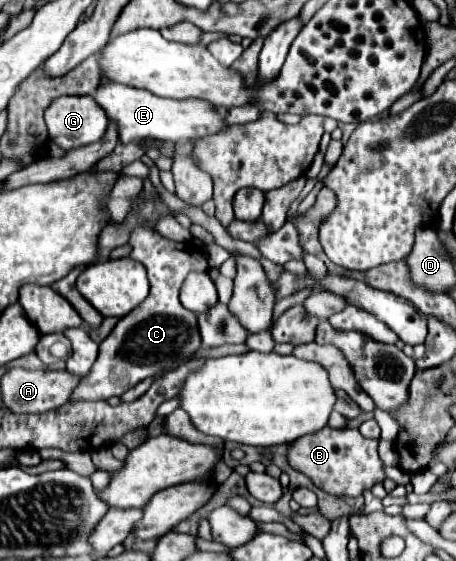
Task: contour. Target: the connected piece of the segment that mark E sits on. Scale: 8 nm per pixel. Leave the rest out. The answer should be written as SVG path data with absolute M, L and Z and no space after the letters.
M104 83L96 89L96 101L106 111L106 115L120 127L120 143L128 145L142 137L154 137L160 141L190 141L214 135L228 127L226 109L220 109L202 99L164 99L156 97L144 89L132 89L120 83Z

